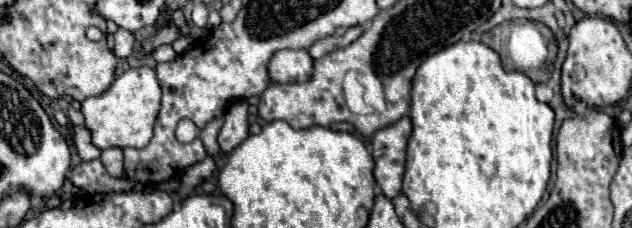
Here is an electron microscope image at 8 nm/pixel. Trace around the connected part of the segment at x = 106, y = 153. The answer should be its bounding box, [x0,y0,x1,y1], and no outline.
[101,148,123,178]

